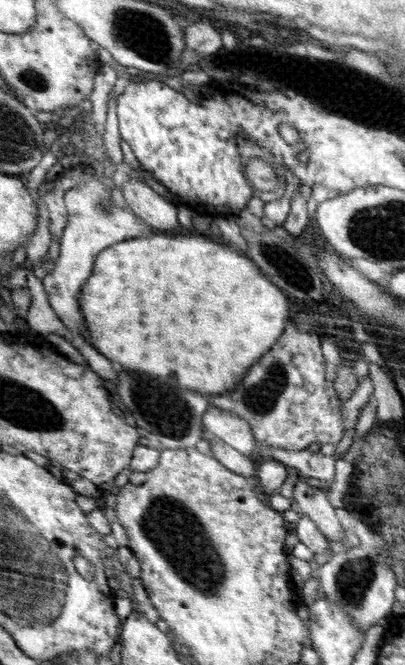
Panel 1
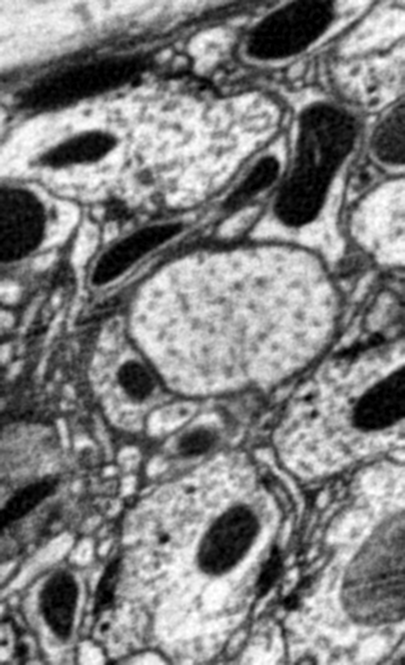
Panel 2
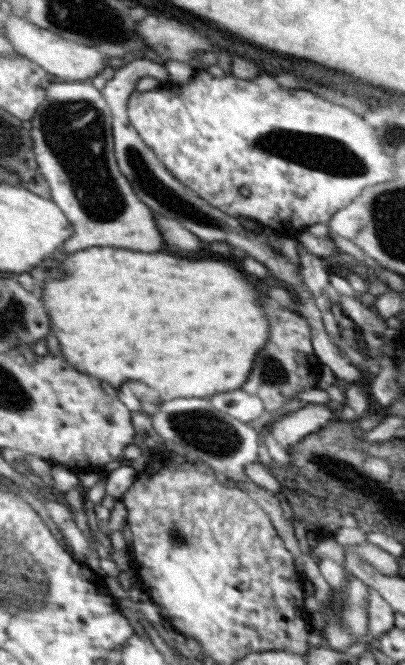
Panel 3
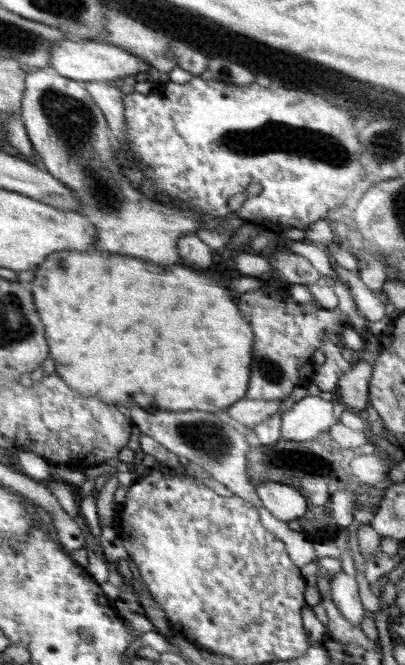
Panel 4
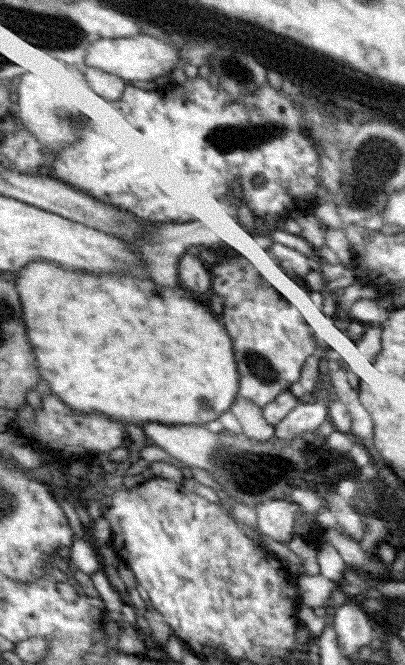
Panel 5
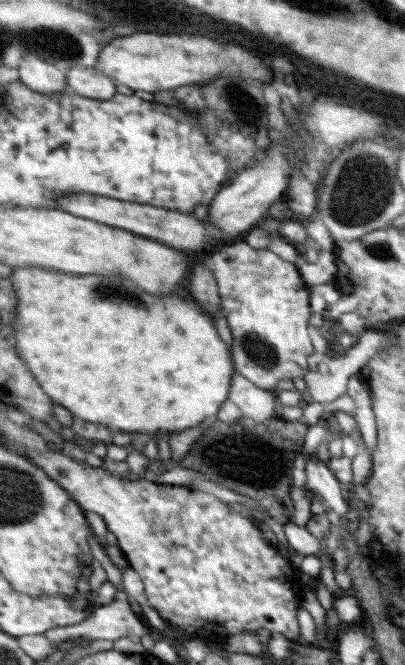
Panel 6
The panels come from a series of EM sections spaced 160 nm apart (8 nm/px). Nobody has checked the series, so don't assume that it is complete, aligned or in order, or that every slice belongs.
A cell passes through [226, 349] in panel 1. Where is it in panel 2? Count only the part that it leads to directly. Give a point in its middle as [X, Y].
[213, 322]

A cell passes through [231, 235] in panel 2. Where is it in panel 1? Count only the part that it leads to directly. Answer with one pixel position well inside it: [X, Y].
[154, 210]

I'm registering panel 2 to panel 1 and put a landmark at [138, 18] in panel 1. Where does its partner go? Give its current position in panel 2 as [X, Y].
[268, 23]

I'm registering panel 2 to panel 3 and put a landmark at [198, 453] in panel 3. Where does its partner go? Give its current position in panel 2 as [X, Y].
[204, 461]

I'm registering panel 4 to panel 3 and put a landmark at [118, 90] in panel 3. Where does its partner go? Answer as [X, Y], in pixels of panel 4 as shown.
[117, 92]

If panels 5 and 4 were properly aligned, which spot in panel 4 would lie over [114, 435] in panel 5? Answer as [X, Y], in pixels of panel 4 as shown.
[114, 434]

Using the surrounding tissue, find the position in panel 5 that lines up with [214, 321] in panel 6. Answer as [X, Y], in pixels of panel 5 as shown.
[209, 328]

